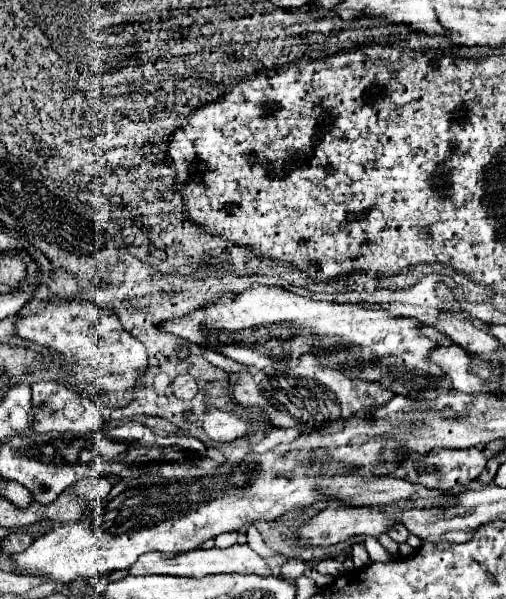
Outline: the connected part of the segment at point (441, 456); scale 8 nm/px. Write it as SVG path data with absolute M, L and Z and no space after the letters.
M442 448L434 450L432 454L426 454L426 458L408 458L408 462L404 462L408 482L422 484L426 488L440 492L450 492L454 488L468 486L472 480L476 480L476 476L484 470L484 466L486 466L486 456L478 448L466 448L466 450Z

